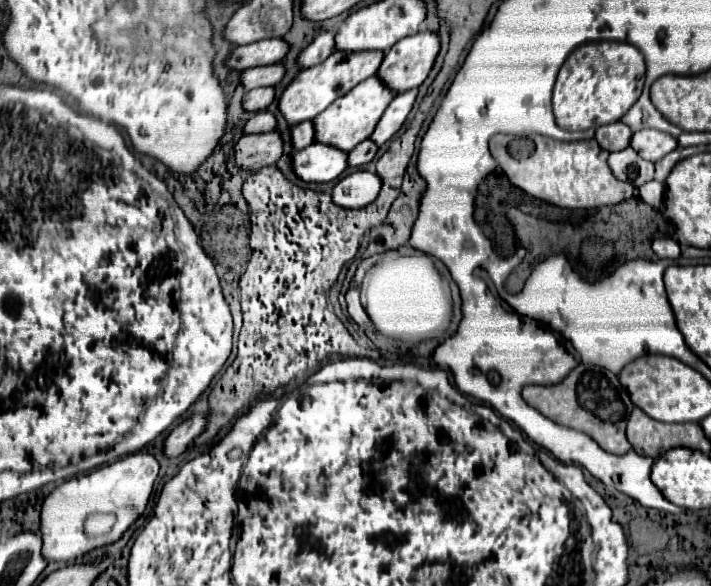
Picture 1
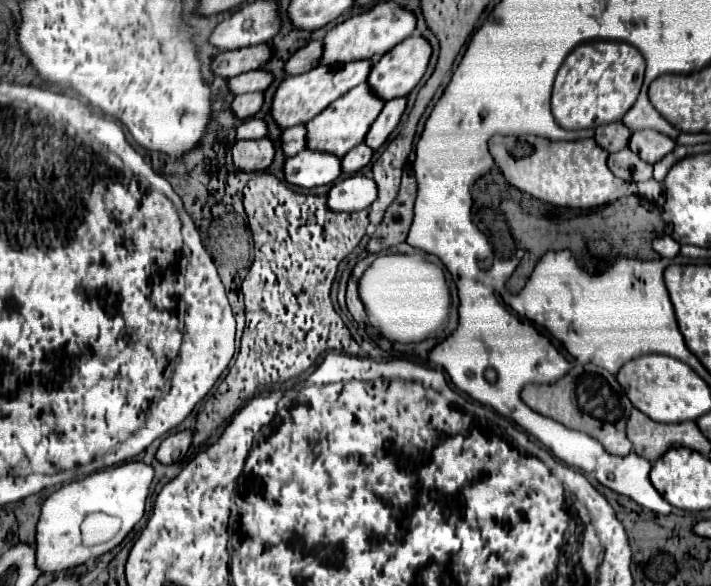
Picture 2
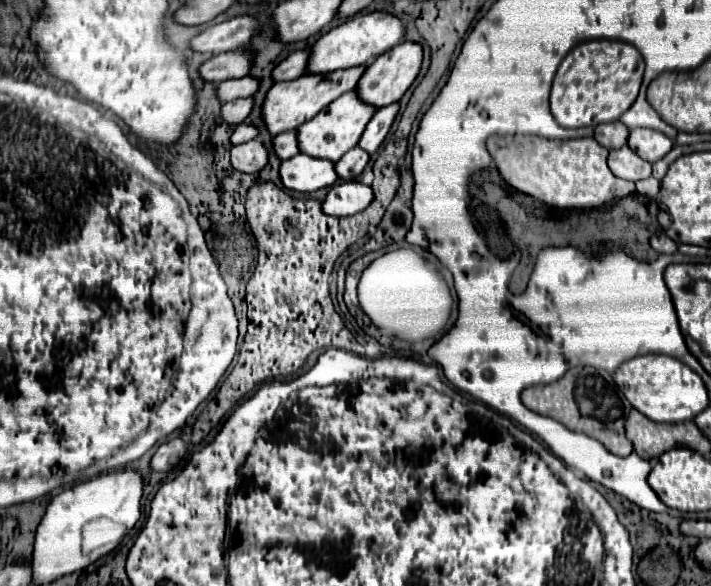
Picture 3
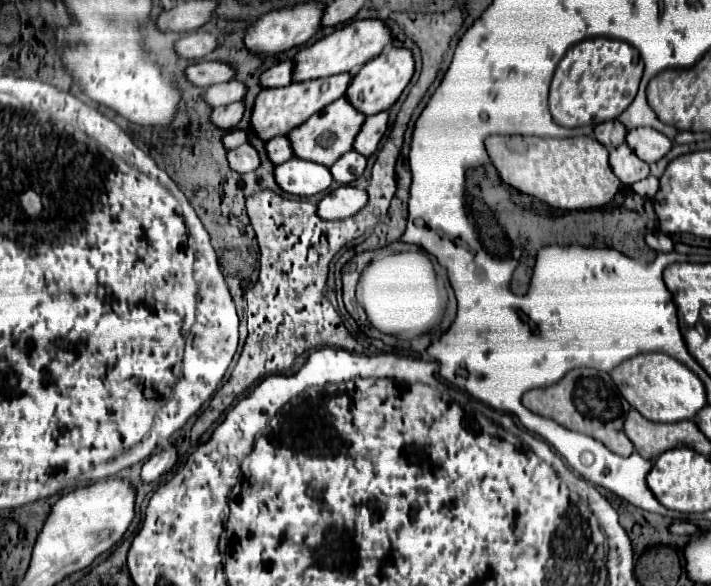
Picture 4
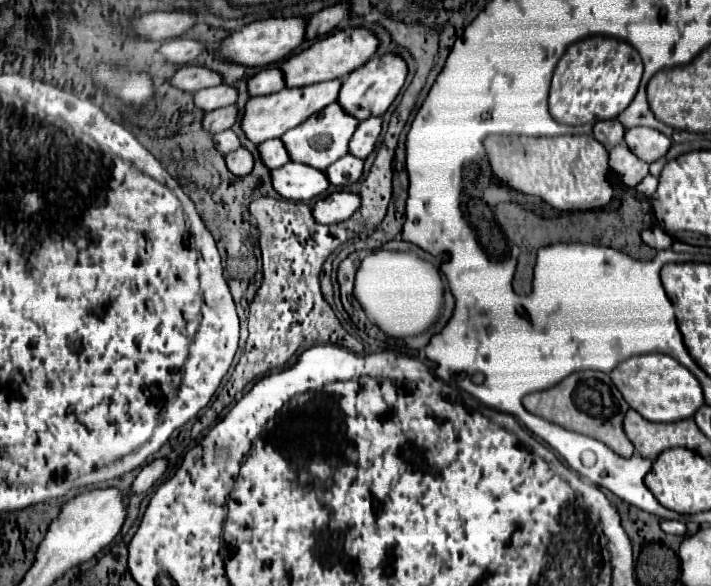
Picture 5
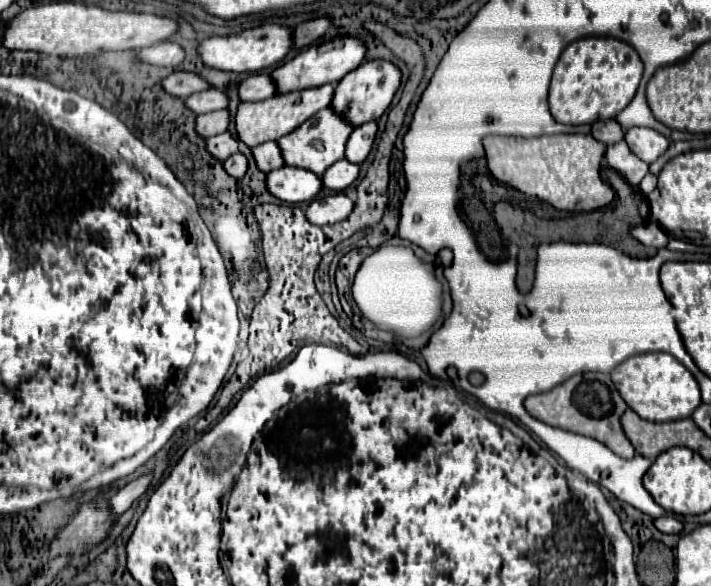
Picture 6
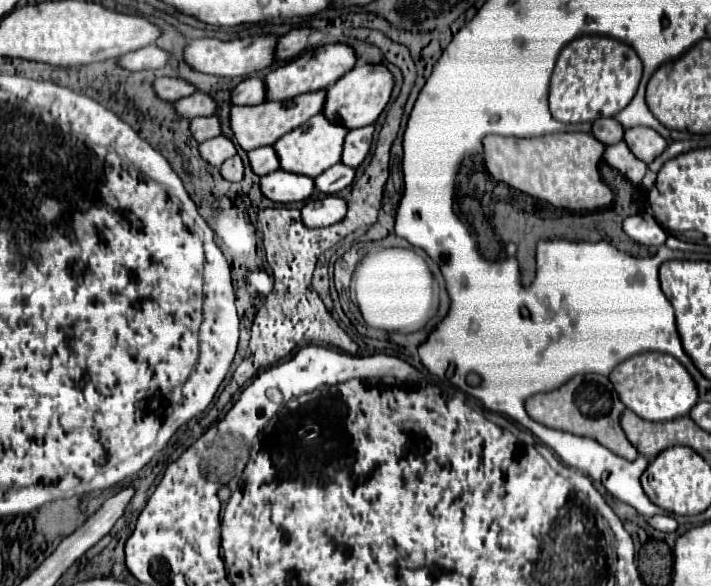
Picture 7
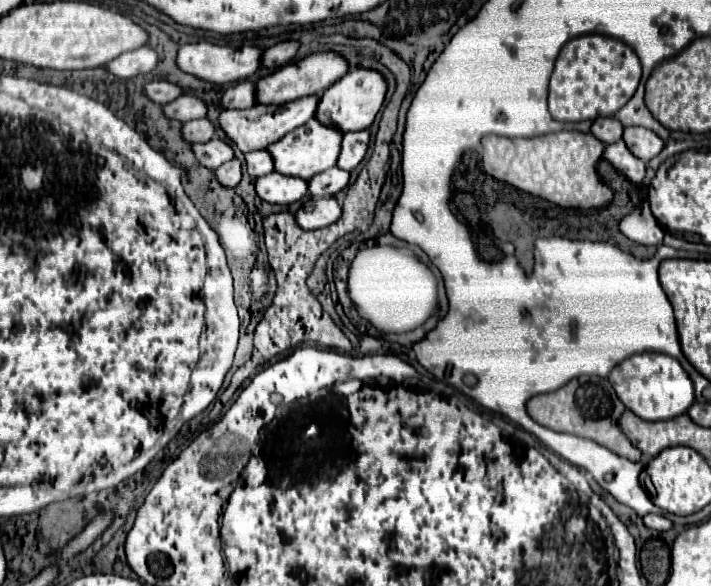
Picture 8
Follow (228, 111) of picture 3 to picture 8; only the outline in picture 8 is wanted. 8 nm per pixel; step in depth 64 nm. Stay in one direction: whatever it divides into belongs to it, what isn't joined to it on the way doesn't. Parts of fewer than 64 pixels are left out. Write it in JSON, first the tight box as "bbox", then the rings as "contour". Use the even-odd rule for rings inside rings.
{"bbox":[182,118,214,144],"contour":[[[202,118],[202,120],[190,120],[182,126],[182,138],[190,144],[196,144],[196,142],[206,142],[214,136],[214,126]]]}

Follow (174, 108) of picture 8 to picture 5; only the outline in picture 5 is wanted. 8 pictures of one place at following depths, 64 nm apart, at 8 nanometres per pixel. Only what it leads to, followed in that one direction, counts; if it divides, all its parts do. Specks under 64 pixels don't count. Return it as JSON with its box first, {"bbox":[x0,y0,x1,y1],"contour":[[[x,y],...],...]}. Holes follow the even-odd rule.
{"bbox":[194,84,238,112],"contour":[[[224,84],[194,92],[194,104],[200,110],[204,110],[204,112],[210,112],[210,110],[216,110],[216,108],[222,108],[222,106],[236,104],[236,98],[238,98],[236,90],[230,88],[230,86],[224,86]]]}

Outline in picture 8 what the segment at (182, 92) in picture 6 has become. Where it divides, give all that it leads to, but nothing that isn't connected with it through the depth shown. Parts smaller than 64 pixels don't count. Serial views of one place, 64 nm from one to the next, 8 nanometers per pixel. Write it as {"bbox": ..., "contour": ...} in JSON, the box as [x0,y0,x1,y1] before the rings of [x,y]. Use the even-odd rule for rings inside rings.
{"bbox":[142,80,182,104],"contour":[[[152,80],[144,86],[142,92],[146,94],[146,98],[150,98],[152,102],[158,102],[158,104],[168,104],[182,94],[182,90],[176,84],[170,84],[166,80]]]}

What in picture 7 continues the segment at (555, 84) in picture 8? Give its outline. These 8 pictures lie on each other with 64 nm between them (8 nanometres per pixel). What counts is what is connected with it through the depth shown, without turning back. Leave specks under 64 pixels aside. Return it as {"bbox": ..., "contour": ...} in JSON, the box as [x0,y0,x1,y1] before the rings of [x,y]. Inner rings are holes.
{"bbox":[550,36,642,122],"contour":[[[580,36],[564,46],[550,82],[550,112],[560,122],[588,122],[616,116],[636,94],[642,78],[638,54],[608,36]]]}

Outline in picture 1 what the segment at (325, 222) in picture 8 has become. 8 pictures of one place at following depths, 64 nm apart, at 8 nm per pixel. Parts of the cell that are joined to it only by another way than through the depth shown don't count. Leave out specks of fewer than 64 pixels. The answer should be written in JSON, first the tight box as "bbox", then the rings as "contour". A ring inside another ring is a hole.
{"bbox":[332,172,380,208],"contour":[[[352,172],[348,176],[344,176],[332,190],[332,202],[340,208],[364,208],[370,202],[376,200],[378,192],[380,192],[380,178],[372,172]]]}

